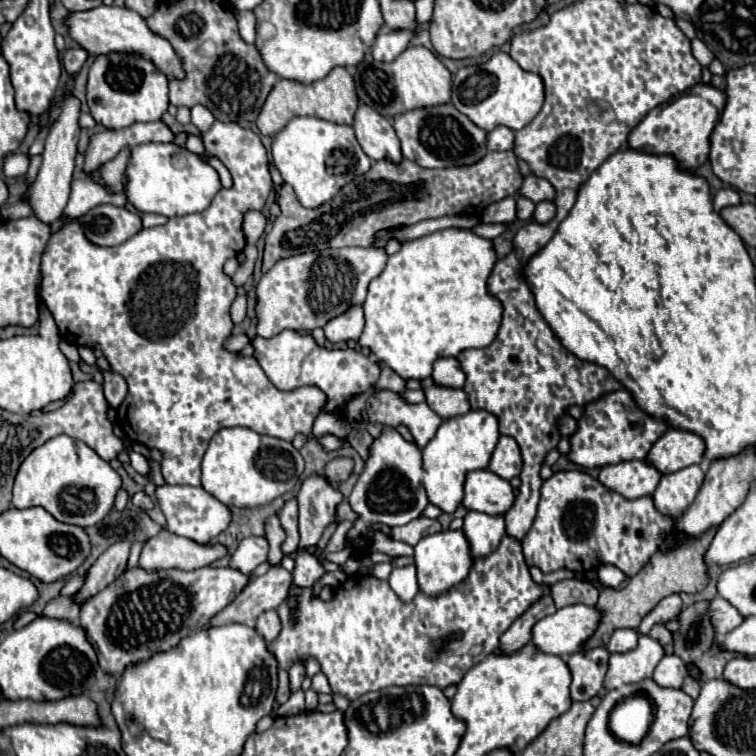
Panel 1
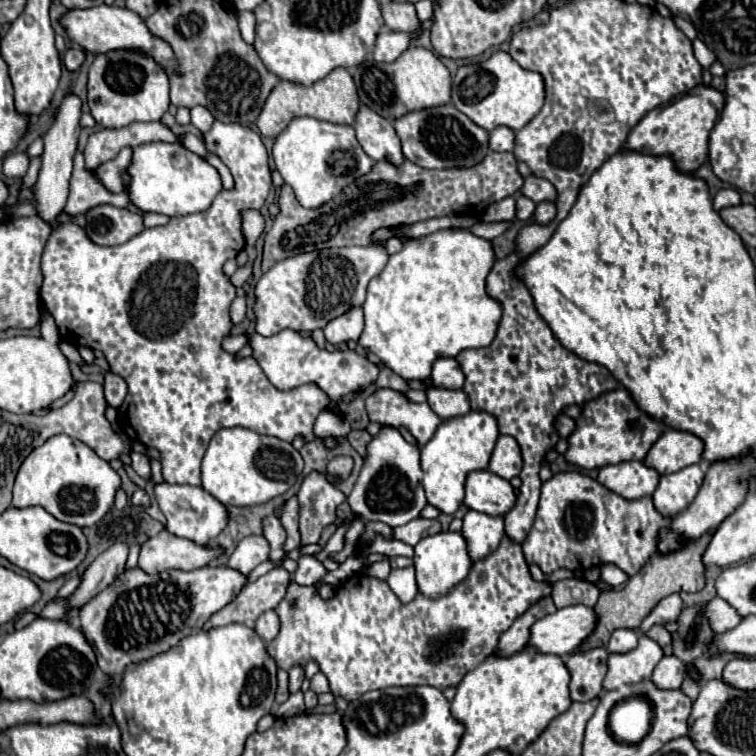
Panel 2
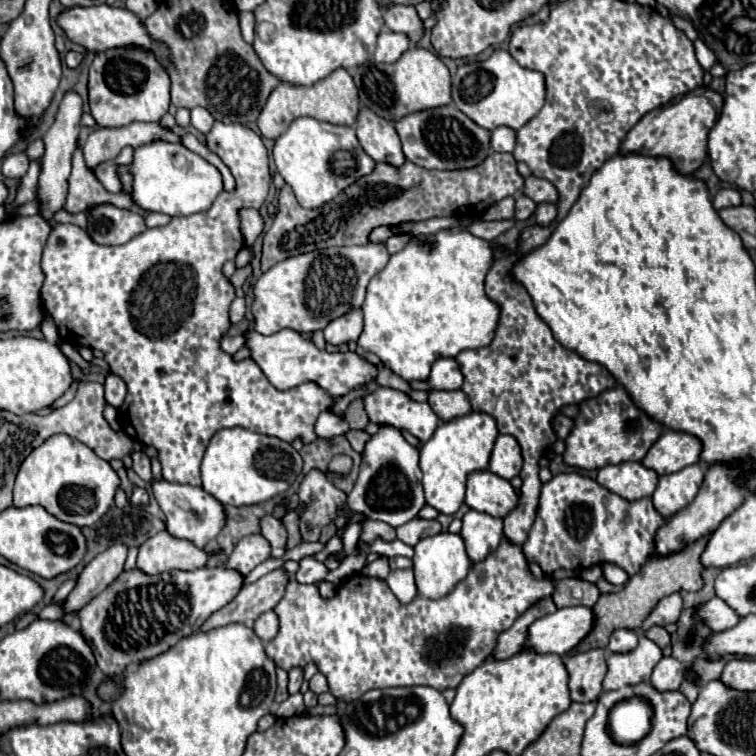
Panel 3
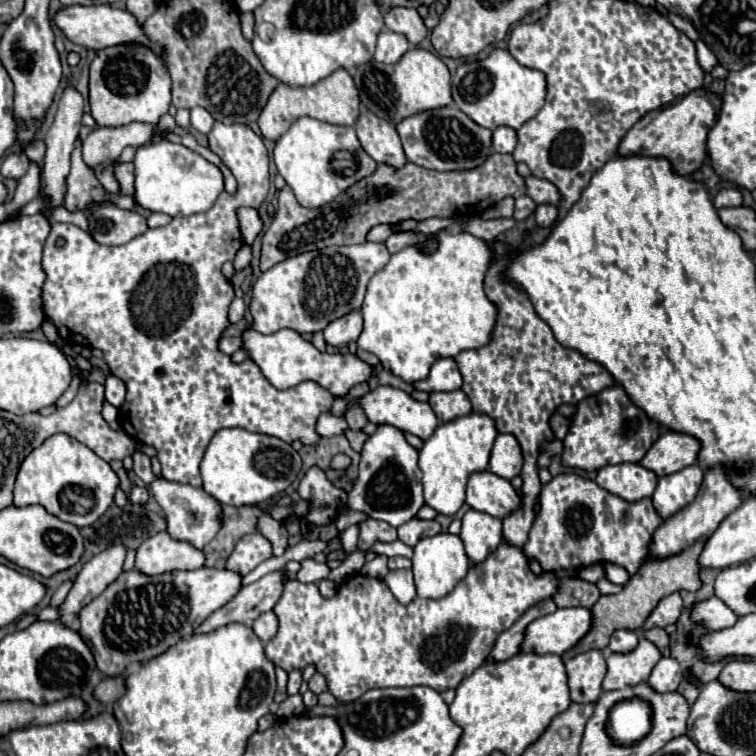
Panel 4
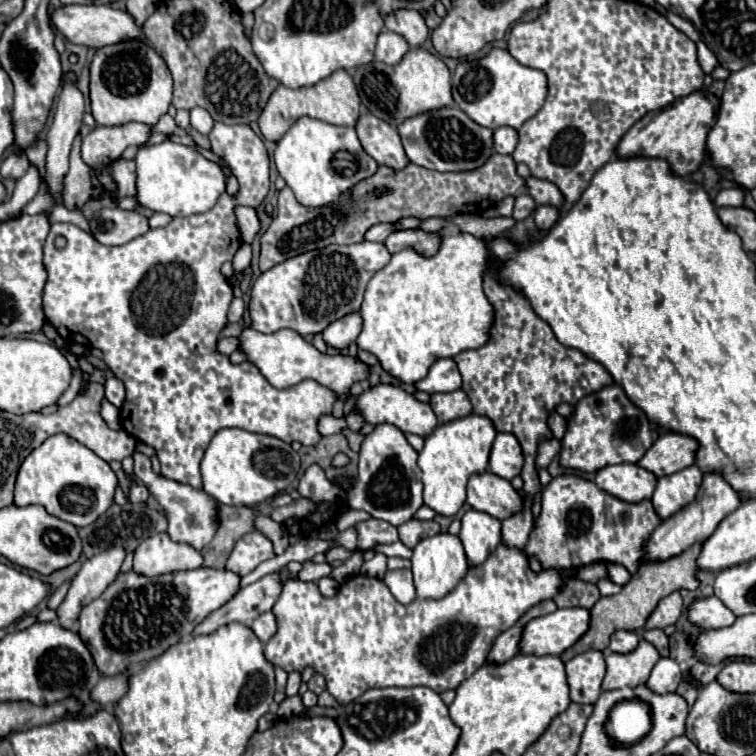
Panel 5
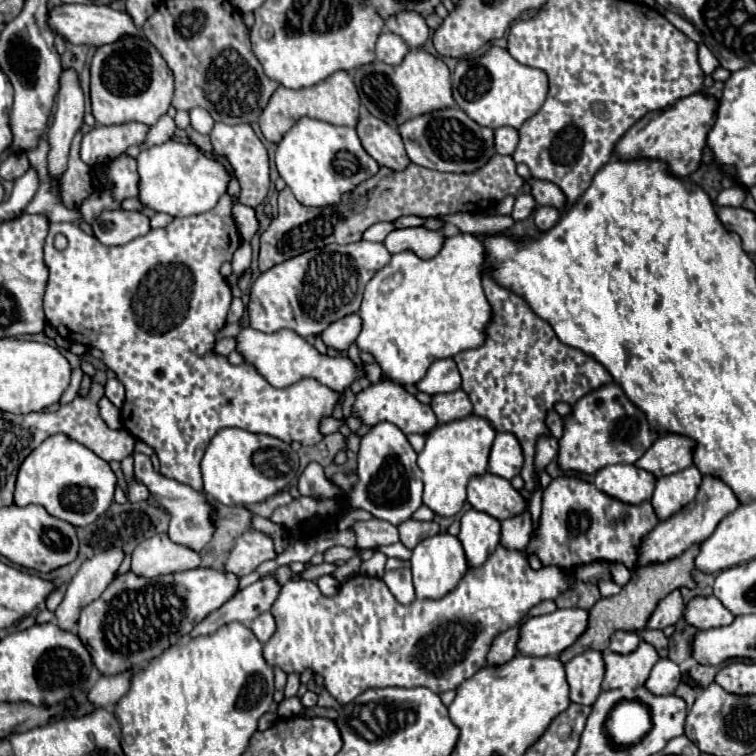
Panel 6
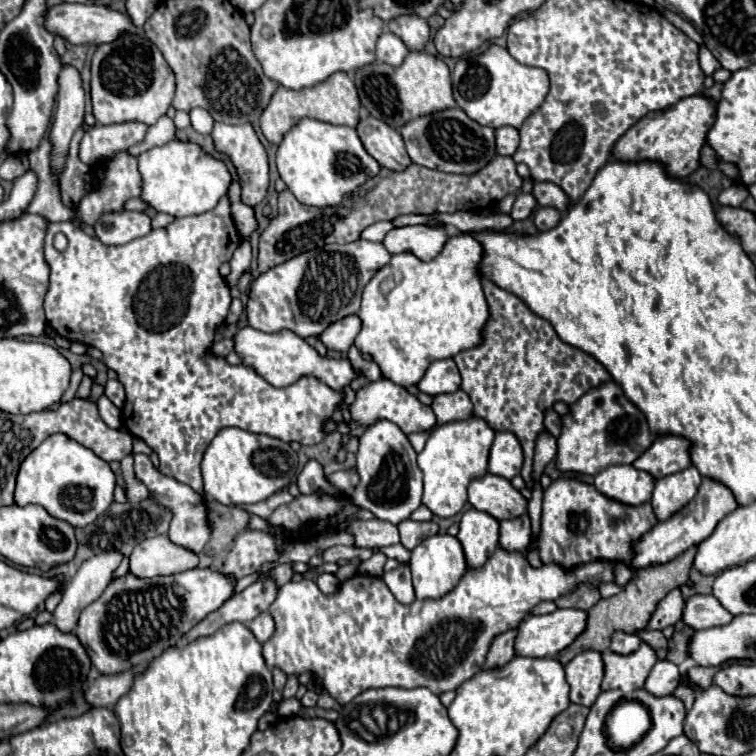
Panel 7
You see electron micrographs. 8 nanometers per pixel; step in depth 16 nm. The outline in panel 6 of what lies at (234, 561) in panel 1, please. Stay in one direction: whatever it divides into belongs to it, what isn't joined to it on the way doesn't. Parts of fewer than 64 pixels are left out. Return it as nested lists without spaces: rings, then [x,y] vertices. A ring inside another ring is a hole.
[[[248,530],[240,534],[224,562],[224,572],[232,572],[242,578],[254,572],[262,562],[274,560],[278,554],[274,550],[274,540],[258,530]]]

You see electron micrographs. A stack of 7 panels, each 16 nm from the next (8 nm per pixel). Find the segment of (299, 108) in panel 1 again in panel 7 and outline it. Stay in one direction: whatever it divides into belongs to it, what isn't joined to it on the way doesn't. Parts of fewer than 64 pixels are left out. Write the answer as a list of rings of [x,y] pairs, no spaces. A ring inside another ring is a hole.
[[[336,72],[328,80],[324,80],[322,84],[318,84],[314,88],[304,88],[304,90],[298,90],[298,92],[278,86],[268,108],[260,116],[260,128],[262,128],[262,134],[266,136],[266,140],[270,144],[278,146],[282,142],[282,138],[286,136],[286,132],[296,122],[300,122],[302,118],[316,118],[316,120],[322,120],[322,122],[356,128],[356,124],[360,120],[358,110],[360,110],[360,100],[358,100],[354,80],[346,72]]]

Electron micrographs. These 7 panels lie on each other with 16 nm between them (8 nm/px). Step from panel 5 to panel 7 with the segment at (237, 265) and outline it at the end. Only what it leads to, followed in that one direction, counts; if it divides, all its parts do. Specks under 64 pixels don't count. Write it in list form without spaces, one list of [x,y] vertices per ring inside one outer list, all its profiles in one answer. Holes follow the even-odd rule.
[[[242,240],[230,260],[230,274],[226,276],[226,282],[230,287],[237,285],[240,276],[250,269],[252,261],[252,247],[249,241]]]

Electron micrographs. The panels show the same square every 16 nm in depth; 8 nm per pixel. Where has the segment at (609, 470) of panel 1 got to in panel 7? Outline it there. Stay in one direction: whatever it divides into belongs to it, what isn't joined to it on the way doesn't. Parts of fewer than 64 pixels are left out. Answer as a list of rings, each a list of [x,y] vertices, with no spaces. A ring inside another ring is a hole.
[[[608,466],[598,472],[594,486],[600,494],[626,506],[640,506],[650,500],[654,490],[654,478],[648,472],[634,466]]]

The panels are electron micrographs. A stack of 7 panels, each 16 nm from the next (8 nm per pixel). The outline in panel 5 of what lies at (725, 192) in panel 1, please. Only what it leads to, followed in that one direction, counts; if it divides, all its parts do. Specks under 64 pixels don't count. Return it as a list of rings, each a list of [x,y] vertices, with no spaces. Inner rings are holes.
[[[740,186],[728,188],[720,192],[716,198],[716,206],[742,206],[742,202],[744,202],[744,190]]]

